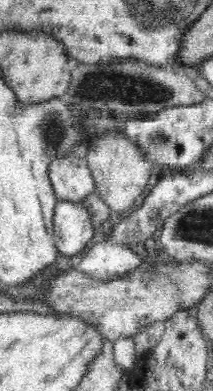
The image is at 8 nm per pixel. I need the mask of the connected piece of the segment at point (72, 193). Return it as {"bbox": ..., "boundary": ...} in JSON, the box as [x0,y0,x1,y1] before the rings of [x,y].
{"bbox":[49,153,96,203],"boundary":[[[83,153],[56,159],[49,165],[49,176],[59,200],[83,203],[96,193],[95,180]]]}

